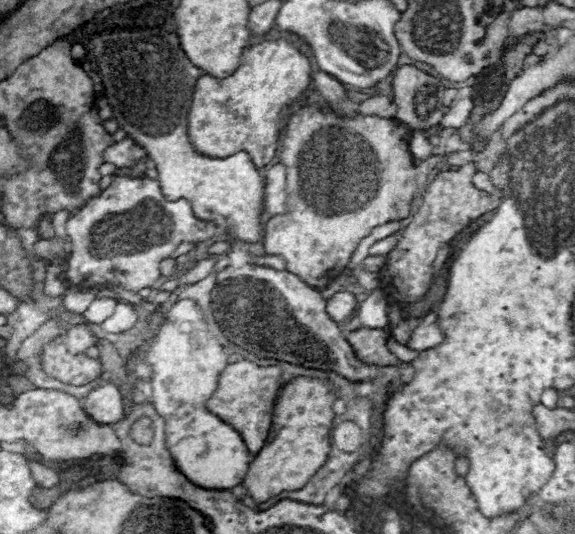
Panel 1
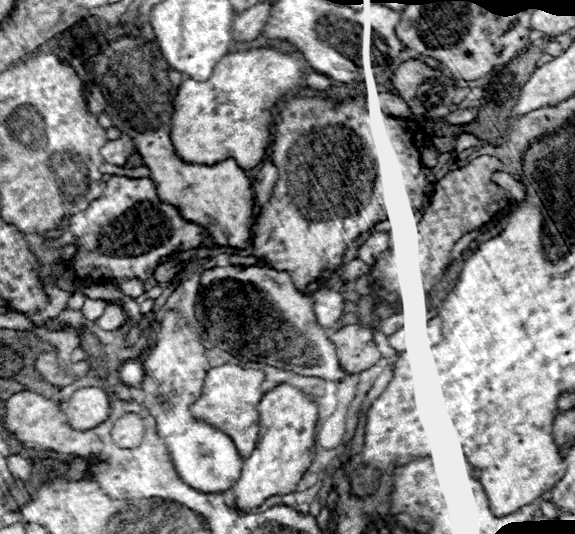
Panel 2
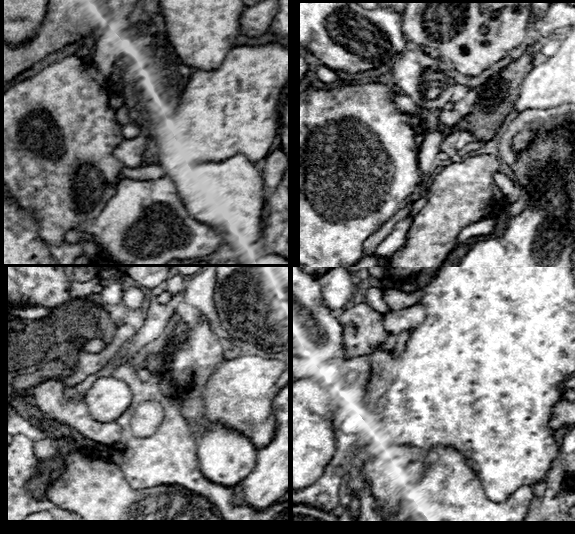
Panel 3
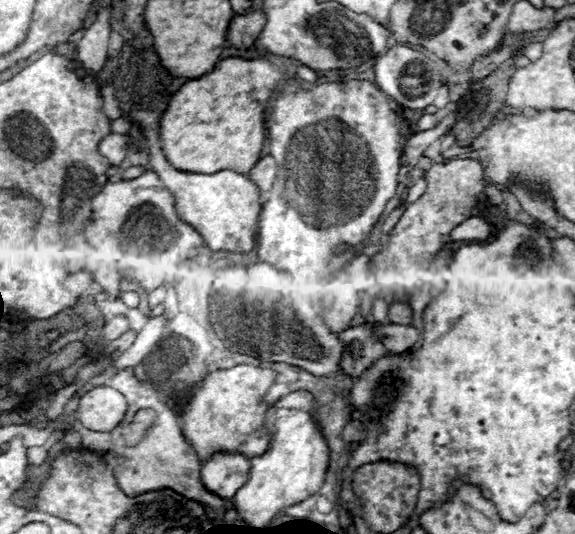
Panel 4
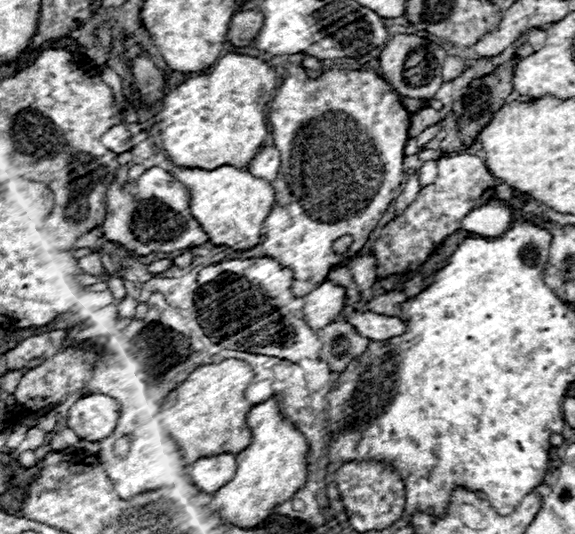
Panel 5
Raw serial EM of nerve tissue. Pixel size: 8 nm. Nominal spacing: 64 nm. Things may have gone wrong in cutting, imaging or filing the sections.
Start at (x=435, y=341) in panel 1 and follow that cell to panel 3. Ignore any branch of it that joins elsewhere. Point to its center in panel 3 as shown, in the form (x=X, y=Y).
(x=395, y=322)

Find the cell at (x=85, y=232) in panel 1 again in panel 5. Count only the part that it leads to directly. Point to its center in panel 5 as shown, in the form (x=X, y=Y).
(x=154, y=215)

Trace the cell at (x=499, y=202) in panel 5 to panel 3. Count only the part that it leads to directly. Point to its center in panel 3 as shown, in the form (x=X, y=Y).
(x=484, y=227)

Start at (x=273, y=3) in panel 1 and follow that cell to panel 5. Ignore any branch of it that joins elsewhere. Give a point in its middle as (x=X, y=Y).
(x=244, y=27)

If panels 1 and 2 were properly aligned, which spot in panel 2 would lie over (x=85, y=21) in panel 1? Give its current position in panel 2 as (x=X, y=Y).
(x=70, y=23)

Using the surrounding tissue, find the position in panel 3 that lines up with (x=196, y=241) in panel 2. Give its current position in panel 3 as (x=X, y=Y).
(x=213, y=242)

